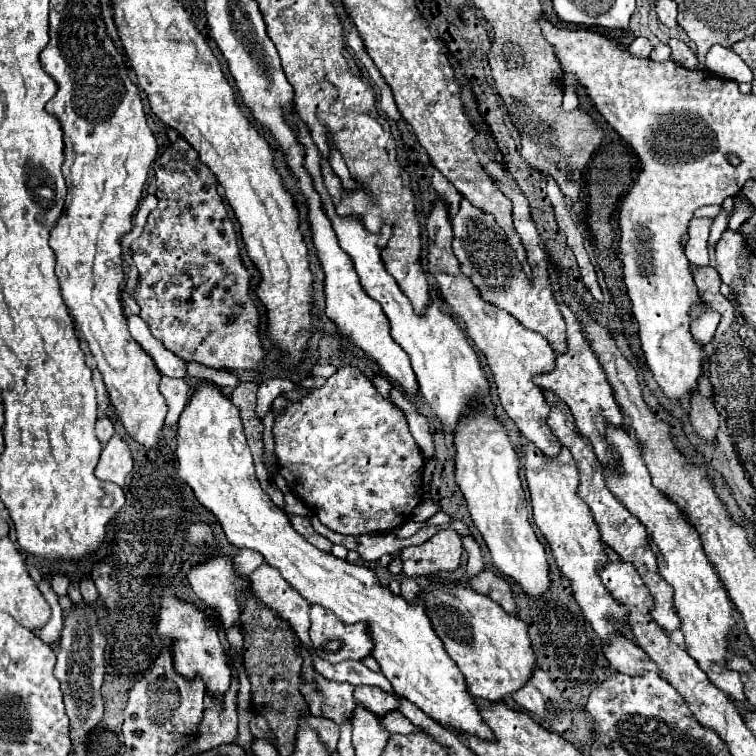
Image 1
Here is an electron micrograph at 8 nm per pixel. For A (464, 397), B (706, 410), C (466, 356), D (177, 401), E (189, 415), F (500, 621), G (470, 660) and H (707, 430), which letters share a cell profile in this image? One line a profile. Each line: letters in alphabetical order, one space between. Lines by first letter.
A C
B H
D
E
F G

